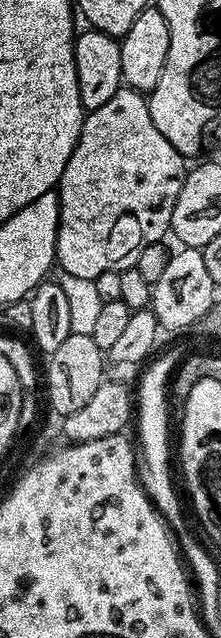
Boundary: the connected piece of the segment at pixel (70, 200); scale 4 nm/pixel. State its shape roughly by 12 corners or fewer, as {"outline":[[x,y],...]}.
{"outline":[[121,87],[58,182],[55,264],[91,281],[163,242],[185,154]]}

